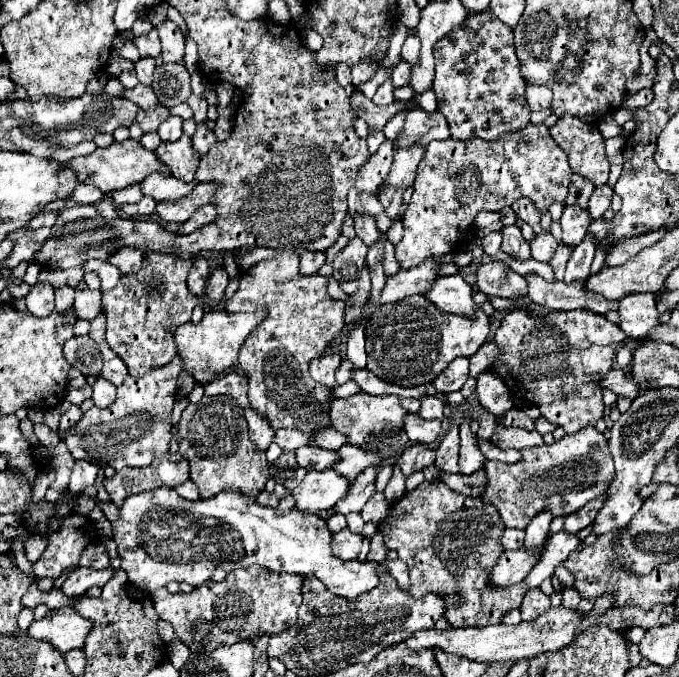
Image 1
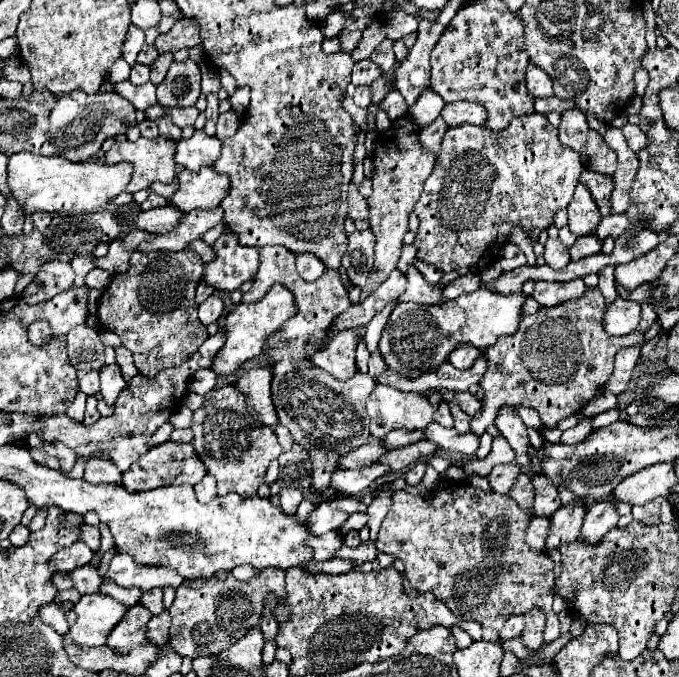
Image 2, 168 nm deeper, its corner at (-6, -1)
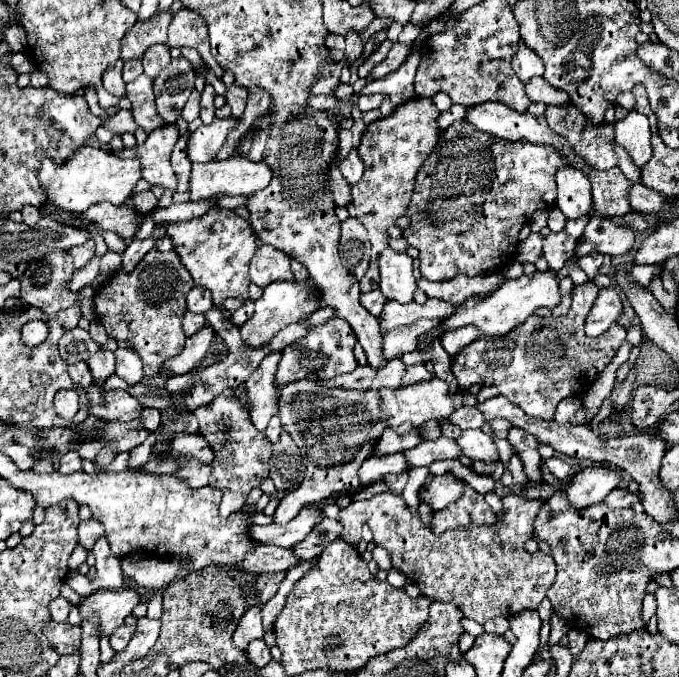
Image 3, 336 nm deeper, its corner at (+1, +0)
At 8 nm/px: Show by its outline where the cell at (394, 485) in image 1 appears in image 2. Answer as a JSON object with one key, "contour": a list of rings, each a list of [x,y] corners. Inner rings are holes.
{"contour":[[[385,488],[383,492],[379,492],[379,496],[371,502],[371,506],[369,506],[369,510],[367,510],[367,514],[369,514],[367,526],[369,526],[371,540],[377,538],[381,522],[383,522],[387,510],[391,508],[391,494],[393,494],[393,490],[391,490],[391,488]]]}

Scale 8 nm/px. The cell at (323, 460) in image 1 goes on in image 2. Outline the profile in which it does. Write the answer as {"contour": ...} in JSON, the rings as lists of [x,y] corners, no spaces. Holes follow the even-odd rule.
{"contour":[[[375,438],[371,444],[365,444],[361,448],[355,448],[347,454],[343,454],[339,458],[339,470],[349,470],[349,468],[361,468],[361,466],[369,466],[373,462],[377,462],[387,450],[383,448],[383,444]]]}

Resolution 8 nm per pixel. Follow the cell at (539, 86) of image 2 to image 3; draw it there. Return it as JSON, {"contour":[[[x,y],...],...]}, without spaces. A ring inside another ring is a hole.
{"contour":[[[520,41],[518,51],[512,57],[512,67],[522,83],[528,83],[532,77],[544,73],[544,65],[542,65],[540,57],[532,49],[528,49],[528,45],[524,45],[524,41]]]}

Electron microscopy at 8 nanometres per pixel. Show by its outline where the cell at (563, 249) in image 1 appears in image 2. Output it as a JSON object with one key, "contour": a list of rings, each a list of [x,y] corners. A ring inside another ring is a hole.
{"contour":[[[583,236],[583,238],[577,238],[577,242],[569,248],[569,254],[571,254],[571,260],[579,260],[579,258],[585,258],[585,256],[591,256],[591,254],[597,254],[601,252],[601,242],[595,238],[595,236]]]}

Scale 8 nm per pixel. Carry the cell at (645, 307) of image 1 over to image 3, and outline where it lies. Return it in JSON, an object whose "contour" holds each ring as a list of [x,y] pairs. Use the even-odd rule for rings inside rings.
{"contour":[[[604,287],[598,291],[596,301],[586,317],[586,333],[590,337],[602,335],[612,323],[616,323],[616,317],[622,313],[622,299],[614,287]]]}

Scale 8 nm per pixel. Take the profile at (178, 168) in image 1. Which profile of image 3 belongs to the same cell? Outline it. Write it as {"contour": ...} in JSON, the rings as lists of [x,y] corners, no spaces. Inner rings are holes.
{"contour":[[[226,117],[226,119],[214,119],[210,125],[200,125],[188,141],[188,159],[190,161],[212,161],[214,155],[222,149],[226,137],[230,131],[234,131],[238,125],[238,119]]]}

